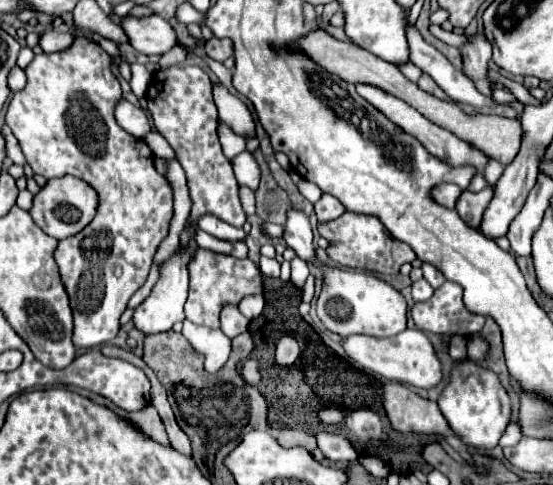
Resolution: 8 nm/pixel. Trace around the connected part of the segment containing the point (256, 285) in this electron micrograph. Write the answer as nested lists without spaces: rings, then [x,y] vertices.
[[[199,249],[189,265],[189,275],[191,275],[191,299],[187,301],[185,317],[195,325],[205,325],[211,329],[219,327],[219,311],[223,303],[237,305],[245,295],[263,293],[261,271],[249,259],[239,261],[235,257],[223,257],[213,251]]]

